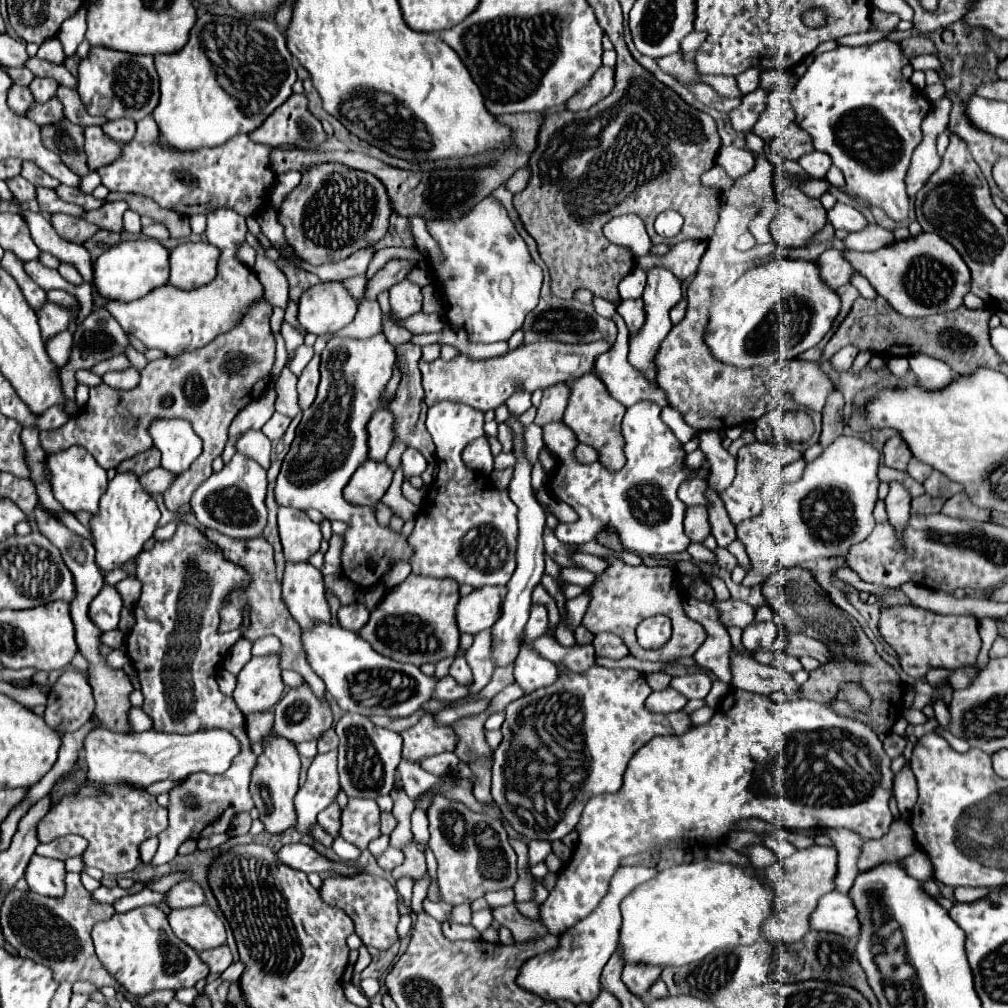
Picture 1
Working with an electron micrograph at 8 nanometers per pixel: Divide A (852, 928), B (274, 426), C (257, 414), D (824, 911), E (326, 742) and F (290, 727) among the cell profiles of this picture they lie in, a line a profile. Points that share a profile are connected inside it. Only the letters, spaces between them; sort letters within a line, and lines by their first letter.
A D
B
C
E
F

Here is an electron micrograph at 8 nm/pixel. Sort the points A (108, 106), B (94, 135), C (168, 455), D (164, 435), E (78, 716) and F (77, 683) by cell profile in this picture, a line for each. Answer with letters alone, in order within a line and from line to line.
A
B
C D
E F

